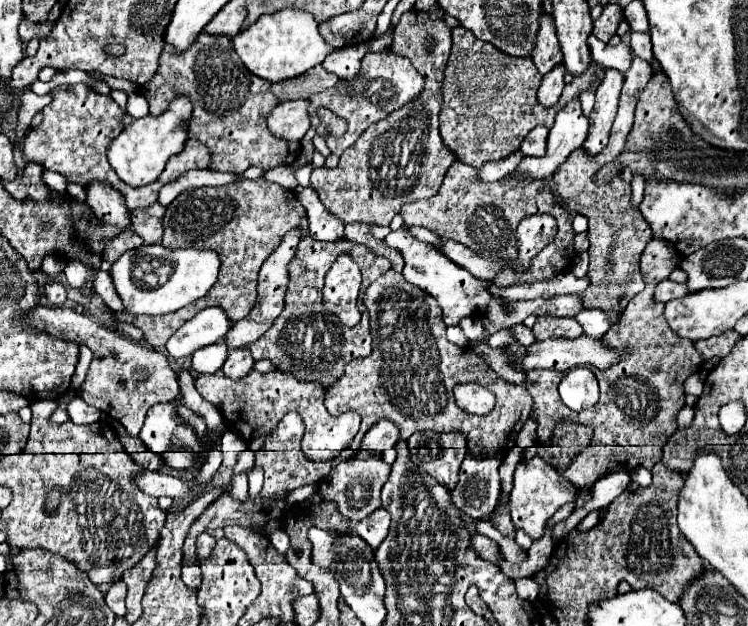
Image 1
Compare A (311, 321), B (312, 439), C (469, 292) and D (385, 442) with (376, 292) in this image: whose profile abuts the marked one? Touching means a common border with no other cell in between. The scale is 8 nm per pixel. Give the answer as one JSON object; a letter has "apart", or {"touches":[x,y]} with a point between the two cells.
{"A":{"touches":[370,329]},"B":{"touches":[338,414]},"C":{"touches":[428,293]},"D":{"touches":[377,422]}}

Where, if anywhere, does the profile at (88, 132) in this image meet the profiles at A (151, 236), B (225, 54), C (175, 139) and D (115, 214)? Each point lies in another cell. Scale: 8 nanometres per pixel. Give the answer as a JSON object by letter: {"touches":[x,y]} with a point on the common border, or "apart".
{"A":{"touches":[143,208]},"B":{"touches":[206,147]},"C":{"touches":[126,182]},"D":{"touches":[113,188]}}

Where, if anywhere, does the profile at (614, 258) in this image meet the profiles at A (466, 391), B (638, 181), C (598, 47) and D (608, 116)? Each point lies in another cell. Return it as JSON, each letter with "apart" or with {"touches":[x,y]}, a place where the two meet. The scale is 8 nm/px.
{"A":"apart","B":{"touches":[630,196]},"C":{"touches":[630,66]},"D":{"touches":[611,125]}}

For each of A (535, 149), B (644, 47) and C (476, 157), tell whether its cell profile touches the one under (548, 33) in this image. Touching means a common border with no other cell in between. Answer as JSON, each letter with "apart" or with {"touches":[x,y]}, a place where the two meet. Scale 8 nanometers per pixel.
{"A":"apart","B":"apart","C":{"touches":[534,66]}}

